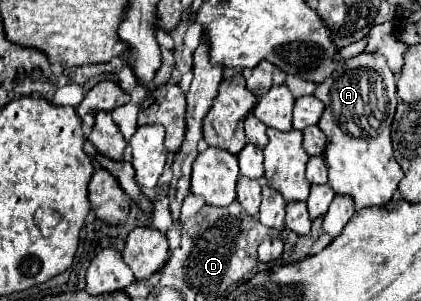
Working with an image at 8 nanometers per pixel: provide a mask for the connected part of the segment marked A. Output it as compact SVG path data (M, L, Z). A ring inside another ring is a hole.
M363 51L353 59L345 59L345 67L335 71L331 79L325 79L323 85L319 83L315 97L325 105L325 113L317 125L327 137L323 157L329 171L329 185L335 193L341 193L331 201L323 221L323 231L337 237L347 221L355 215L355 209L361 211L373 205L387 205L403 179L403 171L393 157L389 137L397 105L395 75L387 67L383 55ZM349 195L353 197L355 207Z

